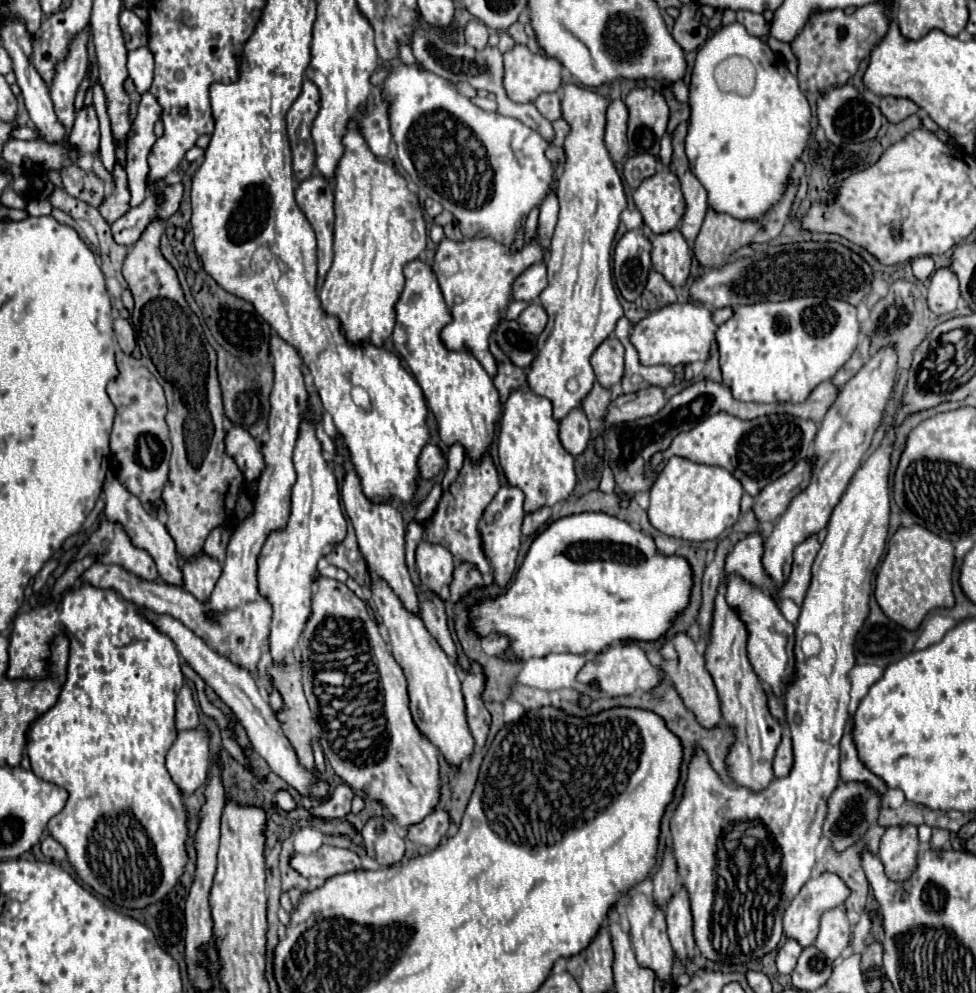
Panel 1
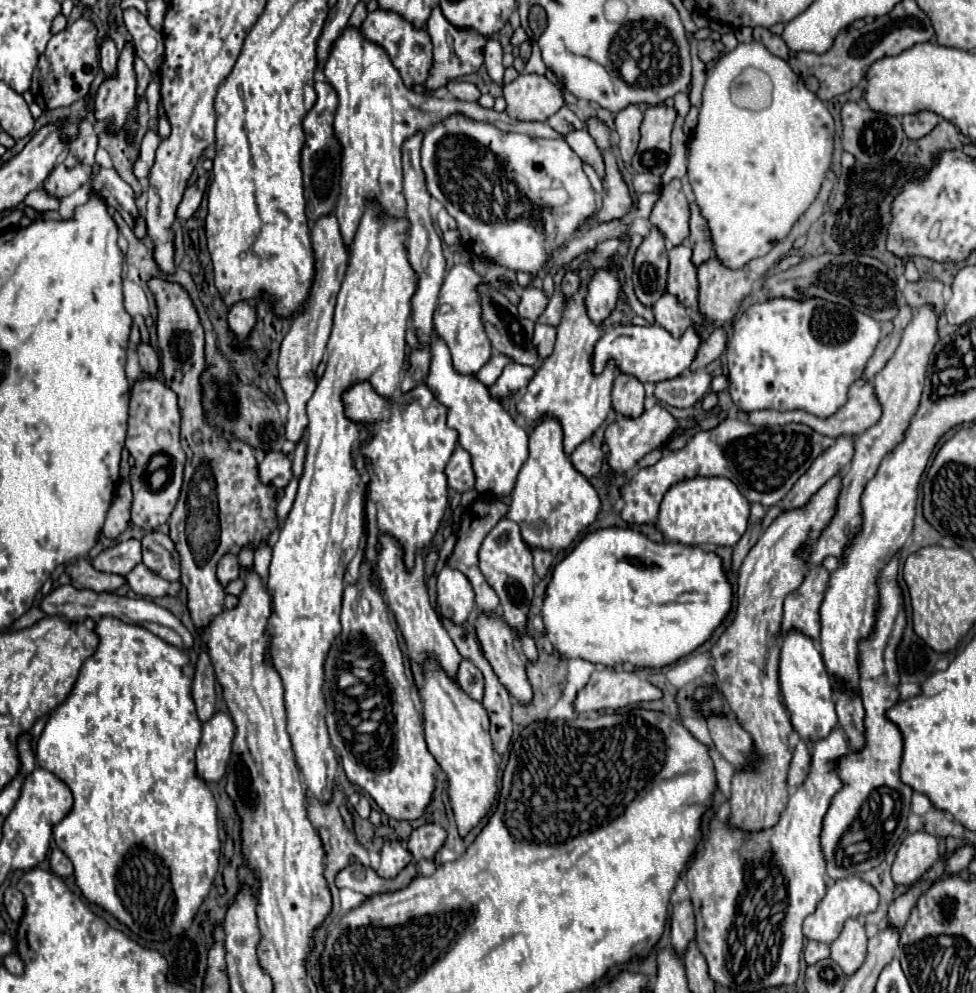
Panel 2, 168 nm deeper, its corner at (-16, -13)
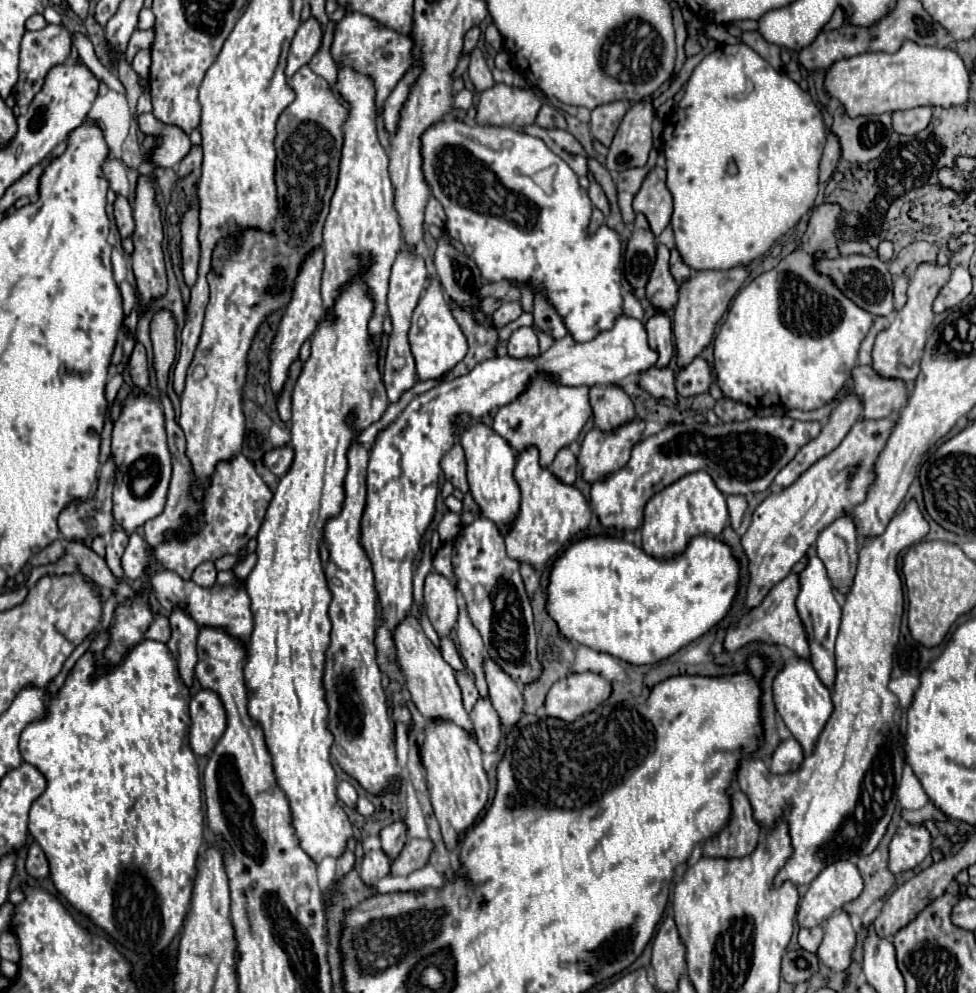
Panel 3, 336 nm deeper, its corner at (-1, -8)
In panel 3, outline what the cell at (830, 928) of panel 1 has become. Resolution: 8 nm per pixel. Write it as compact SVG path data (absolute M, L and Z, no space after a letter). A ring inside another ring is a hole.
M837 912L825 920L825 936L819 946L819 960L823 960L835 972L845 972L851 964L857 932L851 926L847 912Z

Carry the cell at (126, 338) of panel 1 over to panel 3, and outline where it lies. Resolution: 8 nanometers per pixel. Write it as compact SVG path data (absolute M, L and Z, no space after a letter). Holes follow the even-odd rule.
M139 342L135 344L131 360L129 360L129 374L133 384L145 392L145 388L149 386L149 364L147 364L145 348Z

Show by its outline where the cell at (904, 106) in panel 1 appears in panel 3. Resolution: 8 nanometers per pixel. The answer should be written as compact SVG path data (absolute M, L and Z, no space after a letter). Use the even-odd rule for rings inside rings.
M931 106L899 110L893 114L893 130L897 134L917 134L927 128L931 120Z

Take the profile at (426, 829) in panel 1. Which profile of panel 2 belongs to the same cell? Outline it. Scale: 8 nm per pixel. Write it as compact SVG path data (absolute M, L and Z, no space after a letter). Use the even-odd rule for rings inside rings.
M422 825L412 831L408 839L408 849L414 855L416 861L420 859L432 859L440 847L444 845L448 833L440 825Z

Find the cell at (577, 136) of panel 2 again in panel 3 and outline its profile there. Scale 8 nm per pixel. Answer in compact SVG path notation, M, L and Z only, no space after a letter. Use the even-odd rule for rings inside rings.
M589 174L589 180L591 180L591 186L589 186L589 198L591 198L593 206L597 206L597 208L607 216L607 214L609 214L609 200L607 200L603 188L595 182L595 178L593 178L591 174Z

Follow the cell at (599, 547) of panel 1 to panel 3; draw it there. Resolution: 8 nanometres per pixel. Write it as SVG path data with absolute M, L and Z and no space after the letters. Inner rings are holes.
M593 536L593 538L583 538L575 544L571 544L565 554L555 562L553 570L551 570L551 576L549 576L549 602L547 602L547 610L551 614L551 618L557 622L561 634L569 640L575 640L579 644L585 644L593 650L599 650L599 652L607 652L611 656L617 656L629 664L655 664L671 654L675 654L679 648L687 646L689 642L697 640L699 636L703 636L705 632L709 632L717 622L721 622L725 618L725 614L729 612L731 604L733 604L733 598L737 594L737 586L739 586L739 560L733 556L731 552L731 546L717 540L717 538L711 538L711 536L695 536L687 550L671 560L657 560L649 554L645 554L641 548L637 548L635 544L631 542L625 542L625 540L617 540L617 538L603 538L603 536Z

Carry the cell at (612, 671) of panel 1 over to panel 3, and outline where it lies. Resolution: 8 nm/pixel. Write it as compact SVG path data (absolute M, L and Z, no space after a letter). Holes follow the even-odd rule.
M593 672L569 674L551 686L545 700L545 714L573 722L581 718L589 708L603 704L611 694L611 684Z

